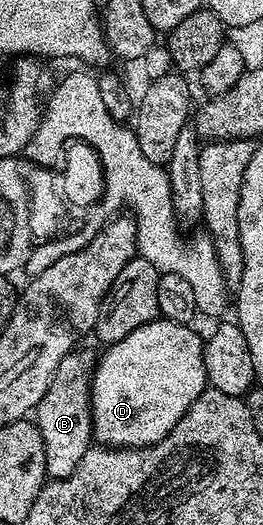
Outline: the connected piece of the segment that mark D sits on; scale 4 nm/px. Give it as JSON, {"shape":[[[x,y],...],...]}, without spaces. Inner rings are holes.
{"shape":[[[154,319],[141,329],[133,329],[129,337],[110,344],[104,355],[98,356],[95,373],[91,377],[91,430],[96,444],[105,447],[151,447],[161,441],[181,421],[181,417],[197,401],[197,397],[206,391],[209,384],[205,373],[201,334],[183,321],[173,319]]]}

